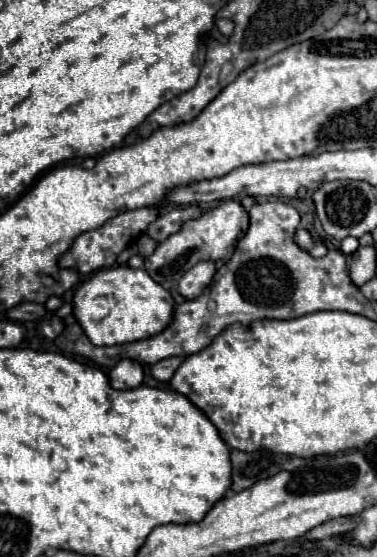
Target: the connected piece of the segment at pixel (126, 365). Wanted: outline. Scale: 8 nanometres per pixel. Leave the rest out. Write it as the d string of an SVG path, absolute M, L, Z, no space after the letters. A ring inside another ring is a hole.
M120 359L116 367L108 373L110 385L114 389L132 389L142 383L142 365L136 363L134 359Z

